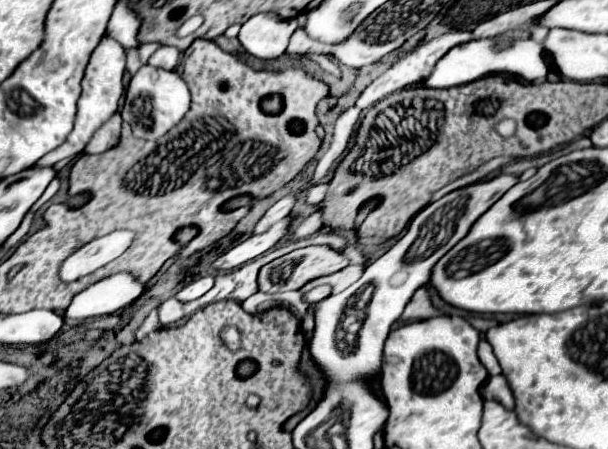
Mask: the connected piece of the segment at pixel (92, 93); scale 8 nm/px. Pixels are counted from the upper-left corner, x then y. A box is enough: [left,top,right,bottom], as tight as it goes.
[32,36,126,168]

